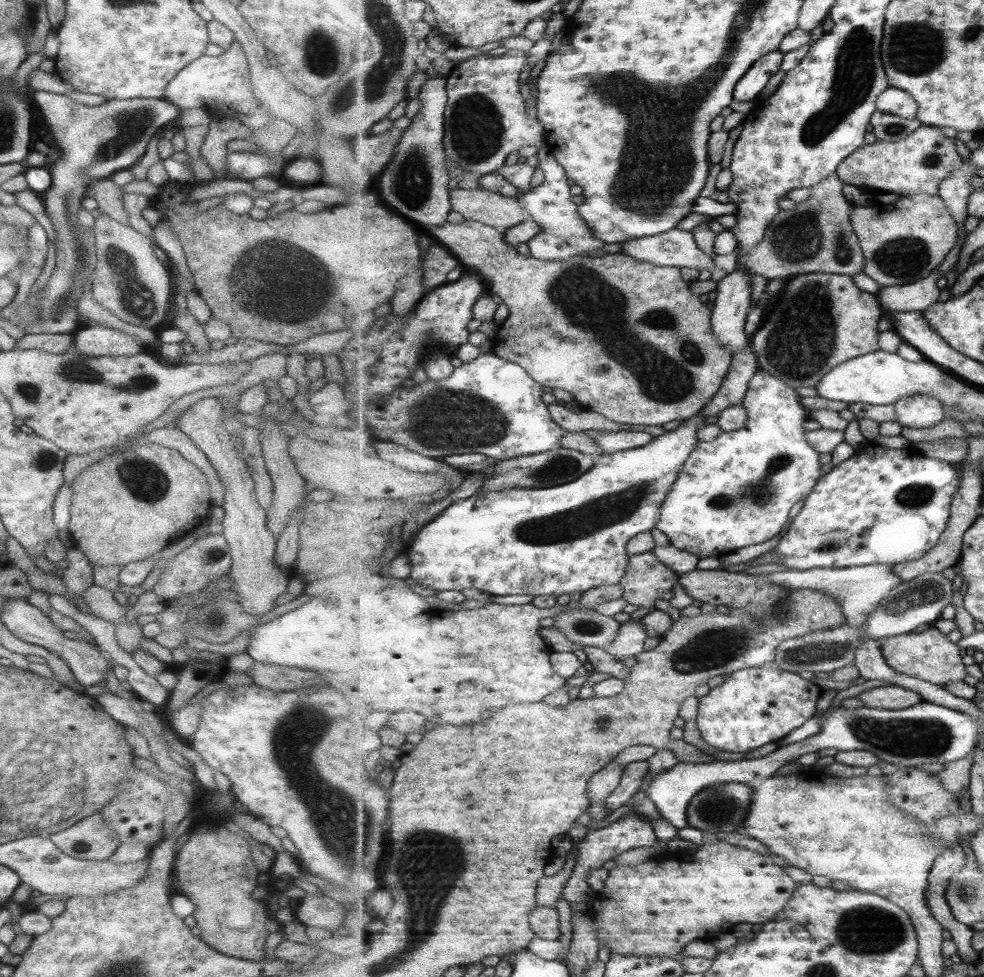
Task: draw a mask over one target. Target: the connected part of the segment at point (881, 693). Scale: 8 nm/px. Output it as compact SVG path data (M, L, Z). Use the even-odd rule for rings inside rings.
M904 686L872 688L859 695L866 707L884 710L904 710L924 702L924 696Z

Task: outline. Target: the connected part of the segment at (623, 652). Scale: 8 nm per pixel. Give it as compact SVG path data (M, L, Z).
M632 620L623 624L616 642L608 644L606 650L618 657L619 661L626 656L636 657L645 651L646 640L648 640L648 628L644 620Z

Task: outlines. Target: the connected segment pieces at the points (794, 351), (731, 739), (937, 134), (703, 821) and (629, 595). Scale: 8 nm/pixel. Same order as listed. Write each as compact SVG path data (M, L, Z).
M827 272L797 275L786 282L779 304L767 315L764 326L752 336L752 347L762 369L779 375L784 382L796 388L817 387L843 362L882 350L880 327L886 313L879 294L865 292L850 275Z
M775 665L739 670L721 687L714 688L710 695L699 700L698 727L708 746L748 753L790 736L816 717L818 700L822 700L824 692L812 680Z
M924 125L904 141L876 141L865 145L847 158L839 168L838 176L846 184L857 185L863 190L889 191L901 196L915 194L941 194L941 186L956 169L963 165L962 156L942 130L933 125Z
M743 782L718 783L705 788L690 801L688 820L691 826L704 830L704 832L744 832L747 820L757 793L756 784Z
M650 551L631 558L631 570L621 586L628 602L639 605L639 608L653 607L657 610L654 606L656 600L672 591L674 582L681 582L681 576Z

